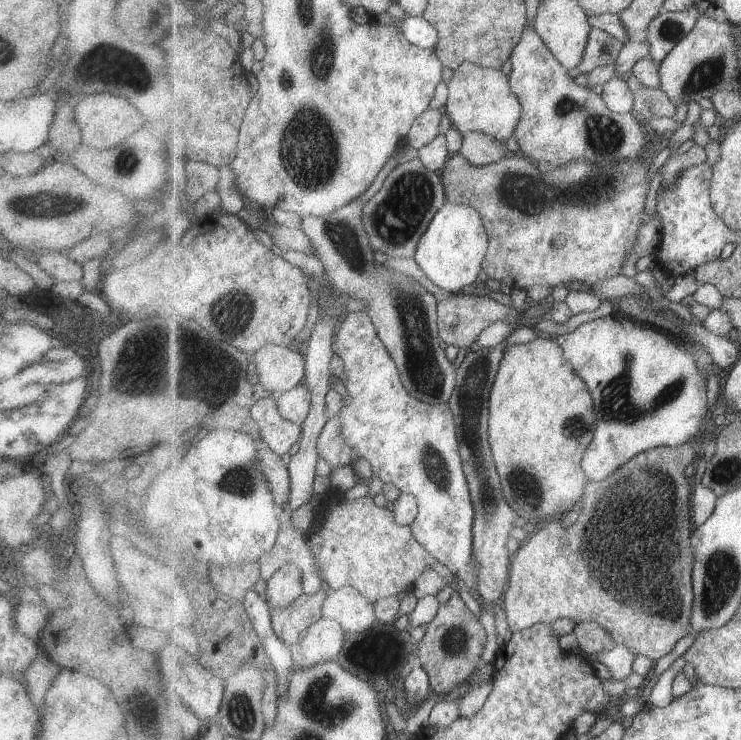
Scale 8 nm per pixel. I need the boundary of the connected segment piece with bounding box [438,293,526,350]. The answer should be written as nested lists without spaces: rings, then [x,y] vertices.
[[[457,293],[438,302],[439,310],[439,332],[444,345],[456,345],[458,348],[473,349],[476,346],[479,334],[491,323],[499,320],[518,327],[523,326],[526,321],[525,314],[519,312],[508,304],[503,305],[493,300],[493,297],[467,295]]]

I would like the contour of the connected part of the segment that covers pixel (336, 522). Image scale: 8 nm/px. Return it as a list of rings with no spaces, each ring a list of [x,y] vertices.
[[[331,488],[327,490],[329,492],[328,498],[323,501],[315,527],[312,529],[320,535],[321,539],[317,550],[313,550],[313,546],[307,546],[306,530],[301,532],[301,530],[293,528],[293,522],[291,522],[293,511],[291,509],[280,511],[280,533],[277,544],[260,558],[263,579],[273,578],[275,571],[281,566],[295,564],[303,570],[303,586],[305,586],[305,594],[309,594],[309,596],[319,592],[323,586],[334,589],[342,586],[353,586],[361,594],[365,594],[369,602],[377,602],[385,596],[387,598],[389,596],[401,597],[403,594],[407,594],[413,588],[413,582],[421,576],[423,571],[433,570],[439,575],[447,572],[447,566],[441,564],[433,554],[429,554],[429,550],[425,550],[425,547],[417,540],[416,535],[413,534],[413,528],[410,525],[401,525],[397,522],[394,510],[377,506],[373,502],[373,497],[365,496],[346,500],[345,497],[342,497],[341,491],[333,491]]]

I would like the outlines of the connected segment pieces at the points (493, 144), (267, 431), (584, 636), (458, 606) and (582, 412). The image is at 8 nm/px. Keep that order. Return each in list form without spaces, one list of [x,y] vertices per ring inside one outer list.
[[[469,131],[463,136],[459,152],[477,167],[499,162],[511,154],[506,142],[499,142],[493,136],[475,131]]]
[[[278,396],[262,398],[251,408],[252,419],[260,427],[262,440],[277,454],[291,450],[293,444],[301,441],[301,425],[288,420],[277,406]]]
[[[595,622],[575,624],[573,633],[578,643],[578,650],[583,651],[586,658],[609,652],[617,645],[617,642],[611,638],[611,634]]]
[[[449,584],[436,594],[436,600],[439,604],[437,614],[426,626],[418,649],[421,664],[430,676],[434,696],[461,690],[469,683],[471,676],[483,665],[481,654],[487,642],[479,616],[467,608],[459,589]]]
[[[540,335],[539,338],[535,338],[531,342],[525,344],[511,344],[507,348],[507,352],[503,357],[503,360],[499,362],[499,372],[495,376],[495,382],[491,388],[491,394],[489,394],[489,428],[487,428],[489,436],[489,446],[491,446],[491,454],[493,454],[493,461],[495,462],[495,468],[500,471],[501,486],[504,487],[505,498],[508,499],[509,506],[513,506],[513,510],[520,514],[524,519],[529,519],[531,522],[541,523],[539,518],[547,516],[545,520],[554,519],[563,516],[563,512],[571,510],[577,500],[585,496],[585,484],[587,484],[587,476],[581,468],[581,456],[583,452],[588,453],[589,444],[593,442],[595,438],[595,408],[593,408],[593,396],[592,391],[589,390],[588,383],[584,378],[576,372],[575,367],[568,361],[565,356],[564,347],[561,346],[555,337],[549,335]]]

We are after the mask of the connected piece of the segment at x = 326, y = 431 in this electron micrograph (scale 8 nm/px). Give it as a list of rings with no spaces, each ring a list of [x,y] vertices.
[[[335,416],[323,428],[319,436],[319,458],[323,458],[333,469],[345,464],[352,464],[356,459],[353,448],[345,442],[345,434],[341,434],[341,418]]]

